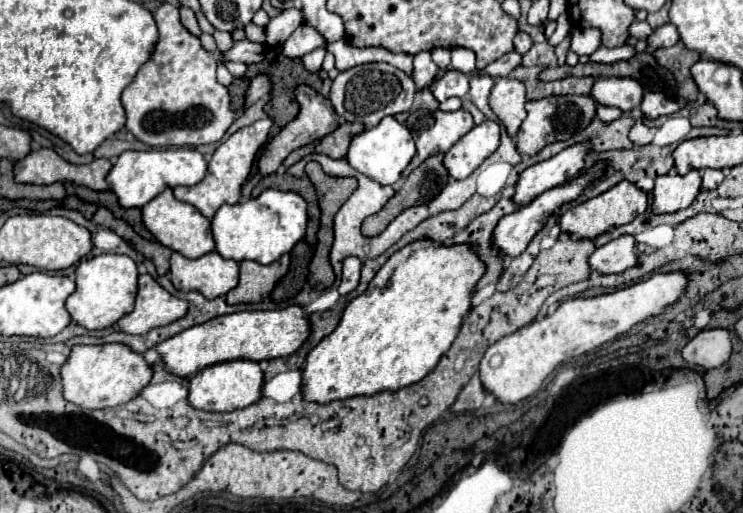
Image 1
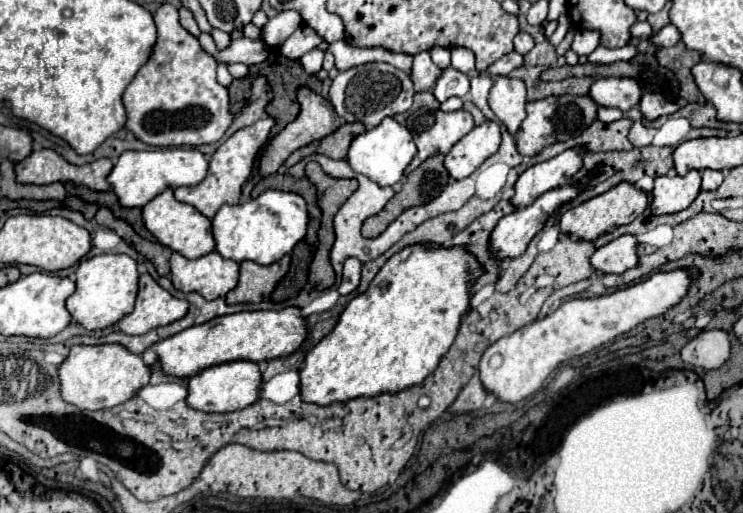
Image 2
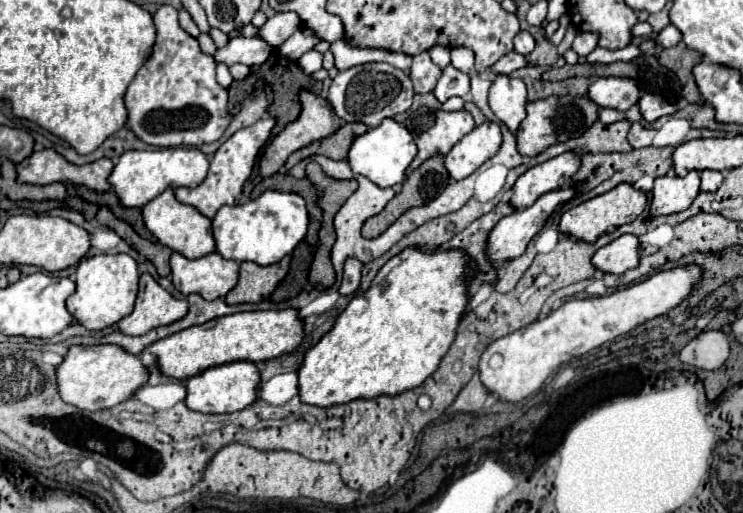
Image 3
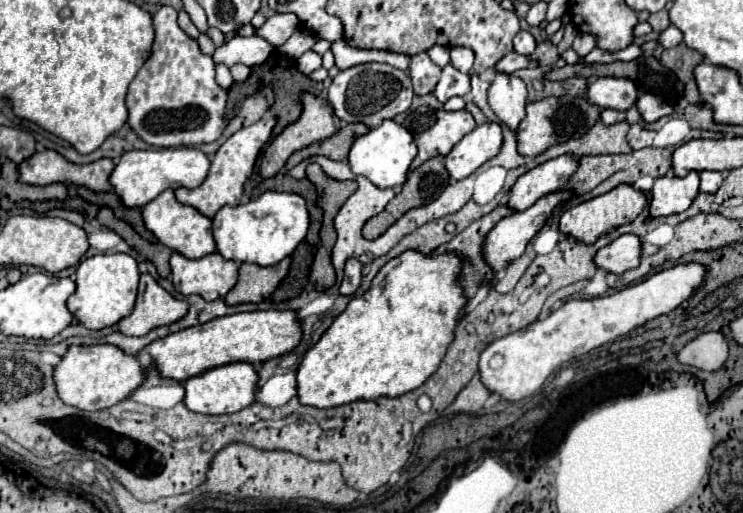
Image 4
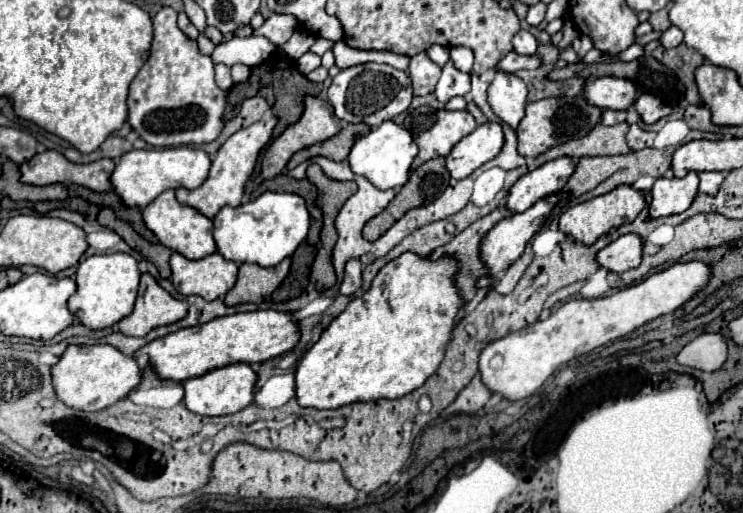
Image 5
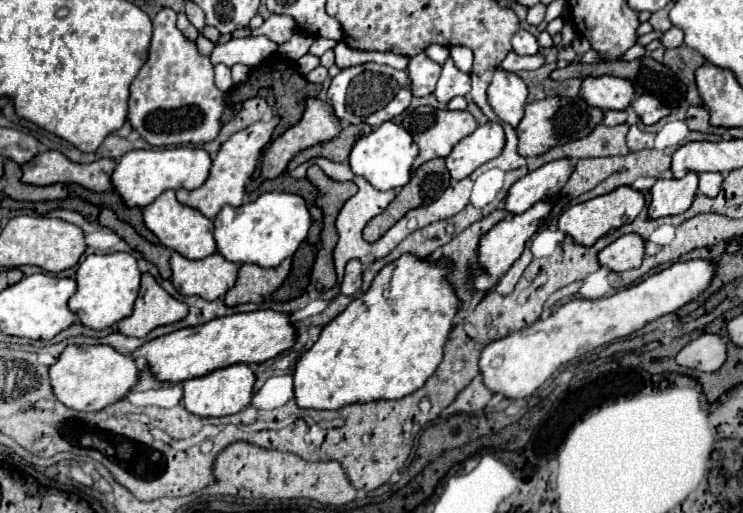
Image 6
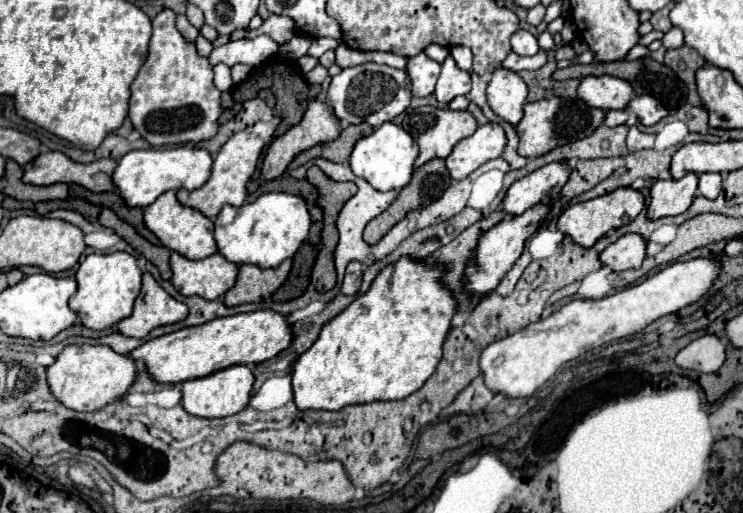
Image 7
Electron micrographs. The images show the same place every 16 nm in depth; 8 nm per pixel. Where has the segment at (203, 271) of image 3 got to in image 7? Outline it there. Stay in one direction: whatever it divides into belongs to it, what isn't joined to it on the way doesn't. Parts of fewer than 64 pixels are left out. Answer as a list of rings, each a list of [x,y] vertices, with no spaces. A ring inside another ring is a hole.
[[[172,252],[172,284],[184,296],[200,296],[204,300],[222,298],[236,282],[238,266],[228,262],[222,254],[212,254],[204,260],[188,260]]]

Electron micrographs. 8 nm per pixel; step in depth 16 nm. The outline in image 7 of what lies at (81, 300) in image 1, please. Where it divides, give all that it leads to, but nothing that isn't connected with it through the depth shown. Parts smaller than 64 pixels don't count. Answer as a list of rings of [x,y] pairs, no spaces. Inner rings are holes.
[[[128,252],[112,254],[90,254],[80,264],[76,272],[78,292],[70,298],[70,308],[78,314],[80,322],[90,330],[106,330],[112,324],[128,318],[132,306],[142,286],[142,272],[136,264],[136,258]]]

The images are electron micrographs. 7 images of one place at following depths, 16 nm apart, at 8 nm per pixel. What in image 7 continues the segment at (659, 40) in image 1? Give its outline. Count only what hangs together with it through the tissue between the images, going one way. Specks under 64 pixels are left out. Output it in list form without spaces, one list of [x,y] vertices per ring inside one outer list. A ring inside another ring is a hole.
[[[672,28],[672,30],[668,30],[666,34],[664,34],[664,38],[662,38],[662,44],[664,44],[664,48],[682,48],[684,46],[684,36],[682,36],[682,30],[680,28]]]

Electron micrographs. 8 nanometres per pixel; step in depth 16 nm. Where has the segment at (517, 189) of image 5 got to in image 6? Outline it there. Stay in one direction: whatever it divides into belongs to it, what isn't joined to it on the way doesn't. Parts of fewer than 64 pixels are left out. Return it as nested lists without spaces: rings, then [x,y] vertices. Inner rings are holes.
[[[554,160],[544,164],[542,168],[526,174],[518,182],[514,182],[506,194],[504,210],[510,214],[522,214],[524,210],[532,208],[540,200],[548,200],[560,194],[568,176],[572,174],[570,160]]]

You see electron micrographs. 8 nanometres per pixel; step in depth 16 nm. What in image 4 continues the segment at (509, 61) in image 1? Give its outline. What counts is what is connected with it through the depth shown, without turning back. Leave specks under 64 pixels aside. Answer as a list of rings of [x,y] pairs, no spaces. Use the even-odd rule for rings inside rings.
[[[510,52],[510,54],[506,54],[506,56],[494,66],[494,70],[496,70],[496,72],[512,74],[512,72],[516,72],[516,70],[536,68],[536,66],[538,66],[538,60],[534,60],[534,58],[530,58],[530,56],[522,56],[522,54]]]

